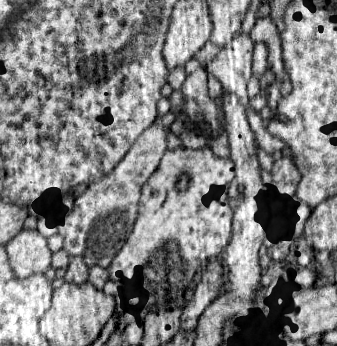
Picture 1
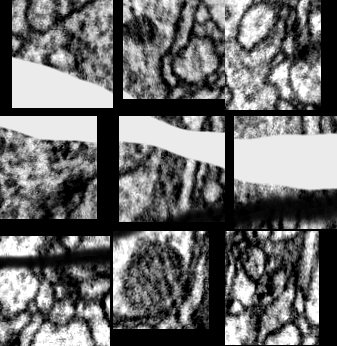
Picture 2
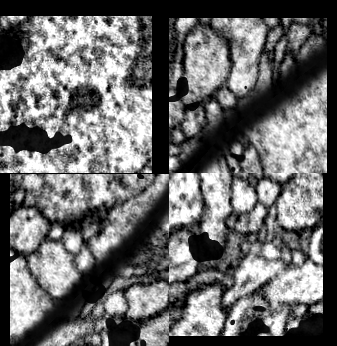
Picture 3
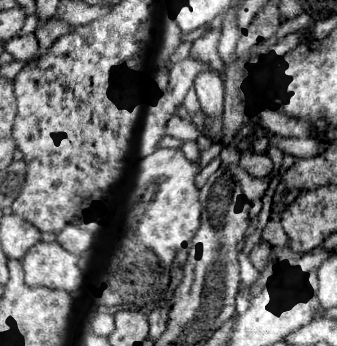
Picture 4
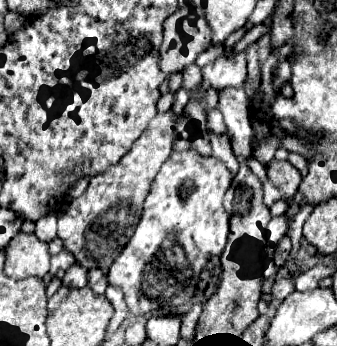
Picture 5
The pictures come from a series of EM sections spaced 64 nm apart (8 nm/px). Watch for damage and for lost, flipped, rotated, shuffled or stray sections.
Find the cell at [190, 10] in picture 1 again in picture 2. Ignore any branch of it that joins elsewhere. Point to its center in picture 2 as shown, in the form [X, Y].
[201, 61]

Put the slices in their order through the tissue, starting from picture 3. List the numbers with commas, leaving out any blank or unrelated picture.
3, 1, 5, 4, 2

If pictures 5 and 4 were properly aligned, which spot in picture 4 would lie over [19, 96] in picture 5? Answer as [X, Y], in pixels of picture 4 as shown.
[46, 104]

